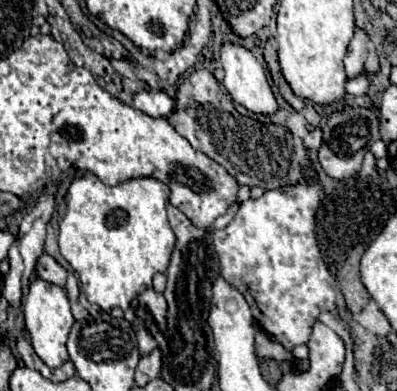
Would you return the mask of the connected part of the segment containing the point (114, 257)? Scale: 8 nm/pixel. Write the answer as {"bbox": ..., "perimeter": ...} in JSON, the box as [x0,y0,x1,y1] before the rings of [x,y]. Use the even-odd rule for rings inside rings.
{"bbox":[58,174,176,312],"perimeter":[[[84,174],[72,180],[66,192],[66,214],[60,218],[58,244],[60,254],[80,276],[82,290],[90,304],[98,304],[106,312],[112,308],[126,310],[138,294],[152,288],[152,276],[156,272],[166,272],[176,242],[166,216],[168,196],[170,188],[154,178],[134,178],[118,186],[106,186],[94,174]]]}

